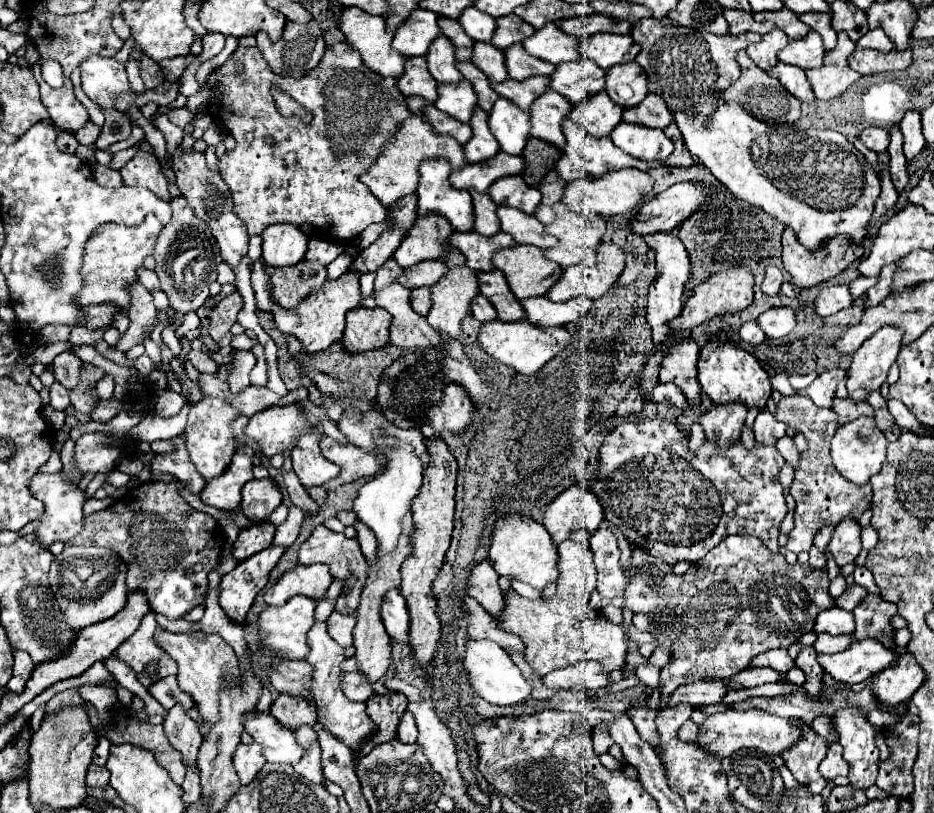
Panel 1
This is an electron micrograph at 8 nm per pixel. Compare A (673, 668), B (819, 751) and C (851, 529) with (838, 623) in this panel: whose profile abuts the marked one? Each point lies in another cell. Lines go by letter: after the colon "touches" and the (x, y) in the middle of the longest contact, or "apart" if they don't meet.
A: touches (819, 612)
B: apart
C: apart

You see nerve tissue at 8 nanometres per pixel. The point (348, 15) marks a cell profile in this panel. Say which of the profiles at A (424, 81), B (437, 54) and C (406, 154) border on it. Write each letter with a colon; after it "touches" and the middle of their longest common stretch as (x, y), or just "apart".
A: touches (403, 70)
B: apart
C: apart

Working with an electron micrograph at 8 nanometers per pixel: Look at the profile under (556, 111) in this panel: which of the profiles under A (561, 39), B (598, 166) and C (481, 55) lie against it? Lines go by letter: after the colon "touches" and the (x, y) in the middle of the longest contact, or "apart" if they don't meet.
A: apart
B: touches (563, 133)
C: apart

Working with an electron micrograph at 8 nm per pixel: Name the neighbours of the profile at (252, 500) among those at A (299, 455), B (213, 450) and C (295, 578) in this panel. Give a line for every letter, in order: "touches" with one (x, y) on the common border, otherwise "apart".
A: apart
B: apart
C: apart

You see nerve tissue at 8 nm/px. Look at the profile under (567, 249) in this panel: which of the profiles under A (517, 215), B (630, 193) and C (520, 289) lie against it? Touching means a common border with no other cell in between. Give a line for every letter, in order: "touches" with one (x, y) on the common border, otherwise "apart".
A: touches (552, 236)
B: touches (581, 213)
C: touches (548, 258)

